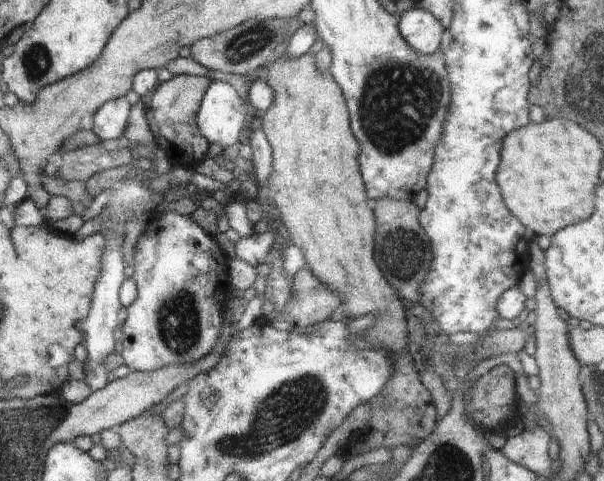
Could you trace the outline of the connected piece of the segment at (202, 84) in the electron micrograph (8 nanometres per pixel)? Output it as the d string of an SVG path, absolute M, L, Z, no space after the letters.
M181 74L158 83L154 90L150 106L146 108L146 119L157 145L166 152L167 160L172 166L195 170L202 159L214 151L200 133L197 124L202 98L211 83L211 79L206 76Z

